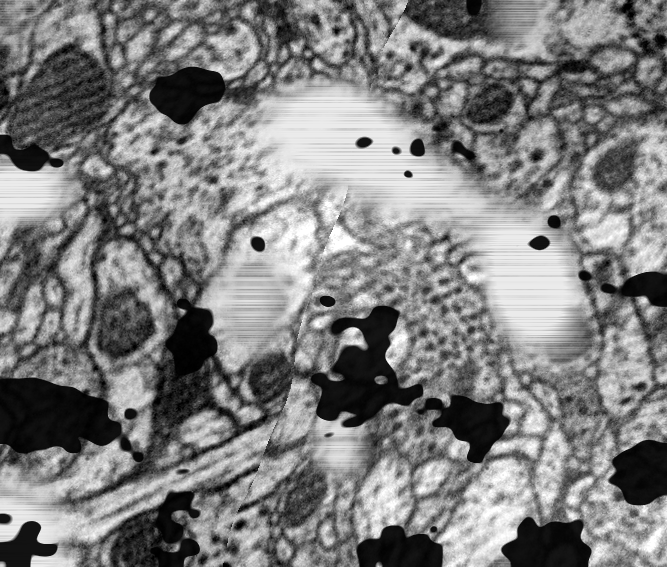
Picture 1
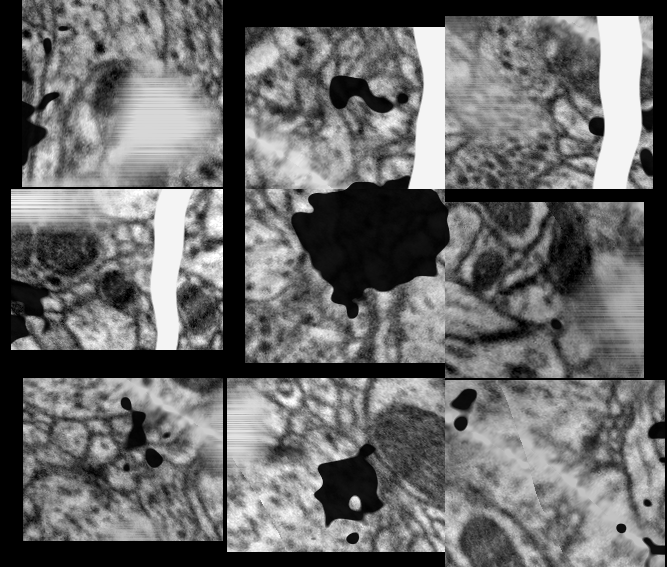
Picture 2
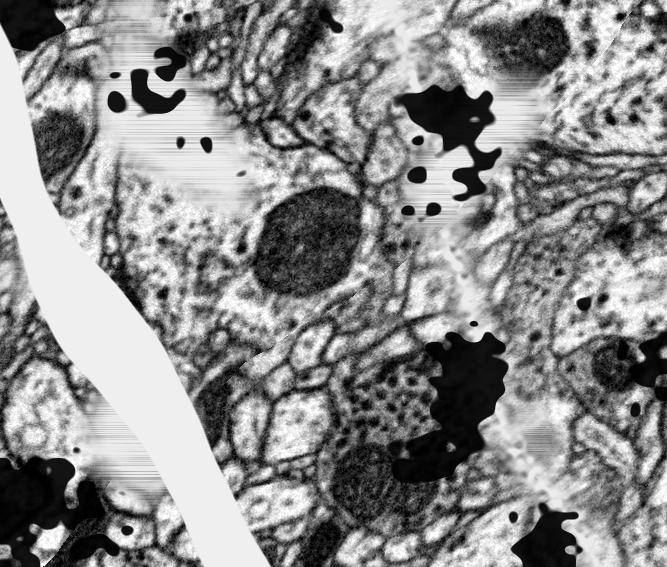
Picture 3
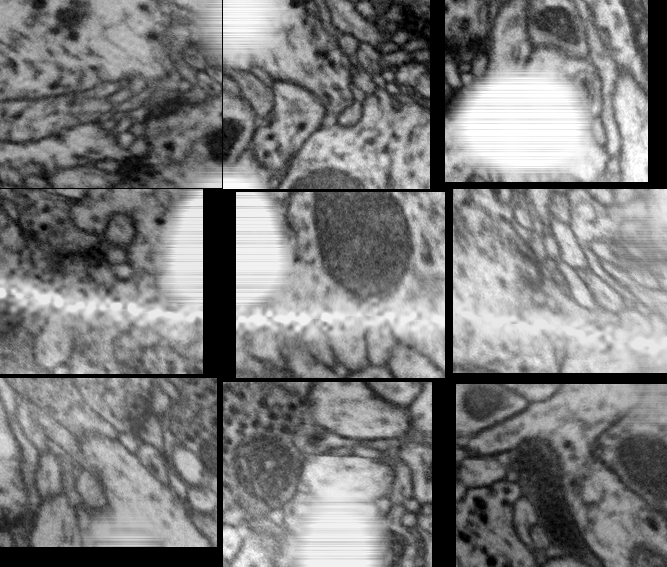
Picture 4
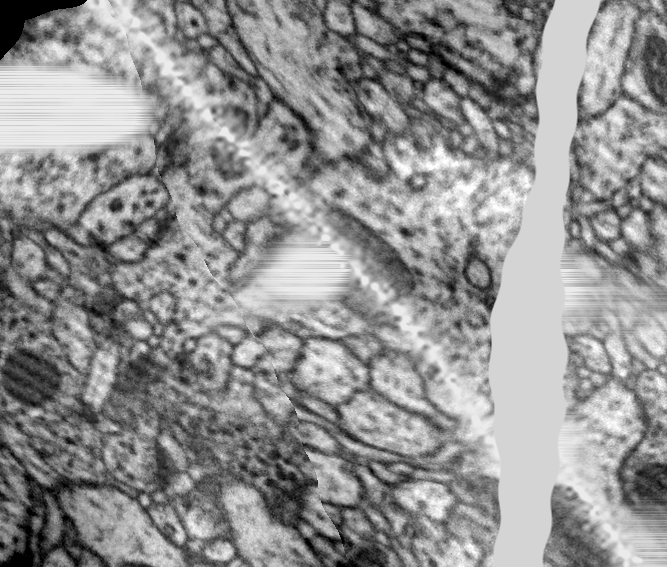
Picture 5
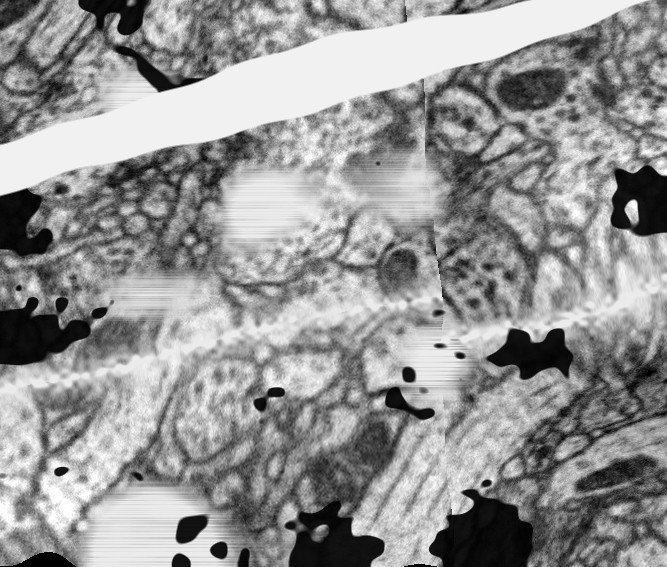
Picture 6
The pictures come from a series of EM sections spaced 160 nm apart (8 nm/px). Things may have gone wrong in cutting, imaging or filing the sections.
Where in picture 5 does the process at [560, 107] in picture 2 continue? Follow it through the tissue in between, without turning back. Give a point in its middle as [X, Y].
[332, 374]

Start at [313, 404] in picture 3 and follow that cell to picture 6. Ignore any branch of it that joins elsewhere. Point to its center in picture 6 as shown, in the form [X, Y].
[327, 295]

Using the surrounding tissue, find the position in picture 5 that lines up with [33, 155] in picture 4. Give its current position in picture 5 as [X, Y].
[78, 211]

